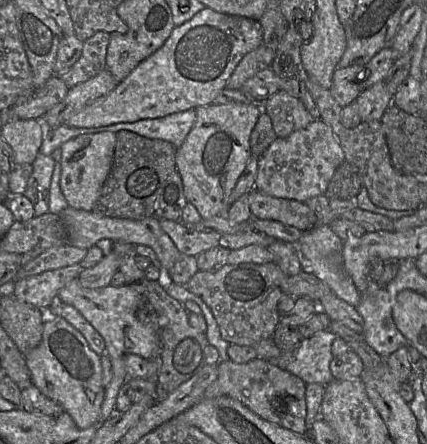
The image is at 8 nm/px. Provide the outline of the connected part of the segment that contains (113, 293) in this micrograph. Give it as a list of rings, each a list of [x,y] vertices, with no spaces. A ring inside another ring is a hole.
[[[76,279],[59,291],[57,301],[75,307],[104,339],[106,353],[111,359],[113,370],[113,377],[110,384],[105,388],[105,397],[101,406],[102,421],[105,421],[116,410],[119,390],[129,380],[126,373],[125,355],[136,354],[151,360],[159,353],[158,314],[138,291],[127,284],[119,287],[109,285],[90,289],[80,285]],[[148,313],[151,313],[152,316]]]

